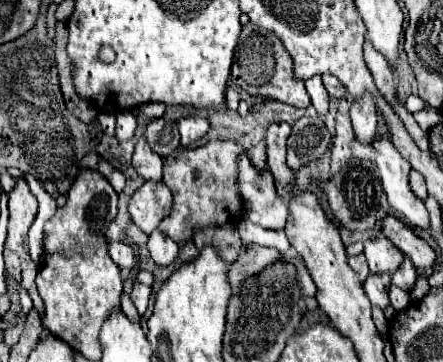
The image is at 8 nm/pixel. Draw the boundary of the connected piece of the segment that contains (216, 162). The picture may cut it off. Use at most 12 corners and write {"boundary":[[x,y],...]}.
{"boundary":[[234,140],[164,158],[174,206],[158,230],[182,246],[238,224]]}

